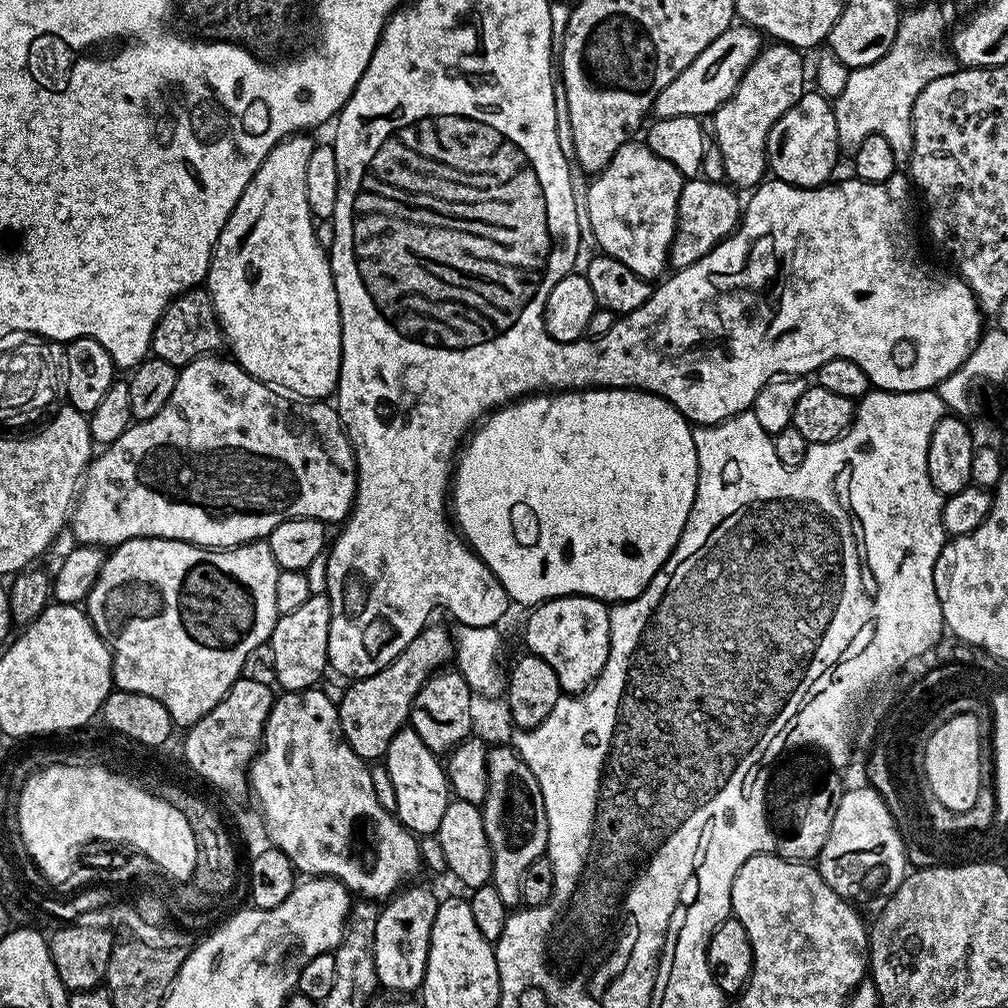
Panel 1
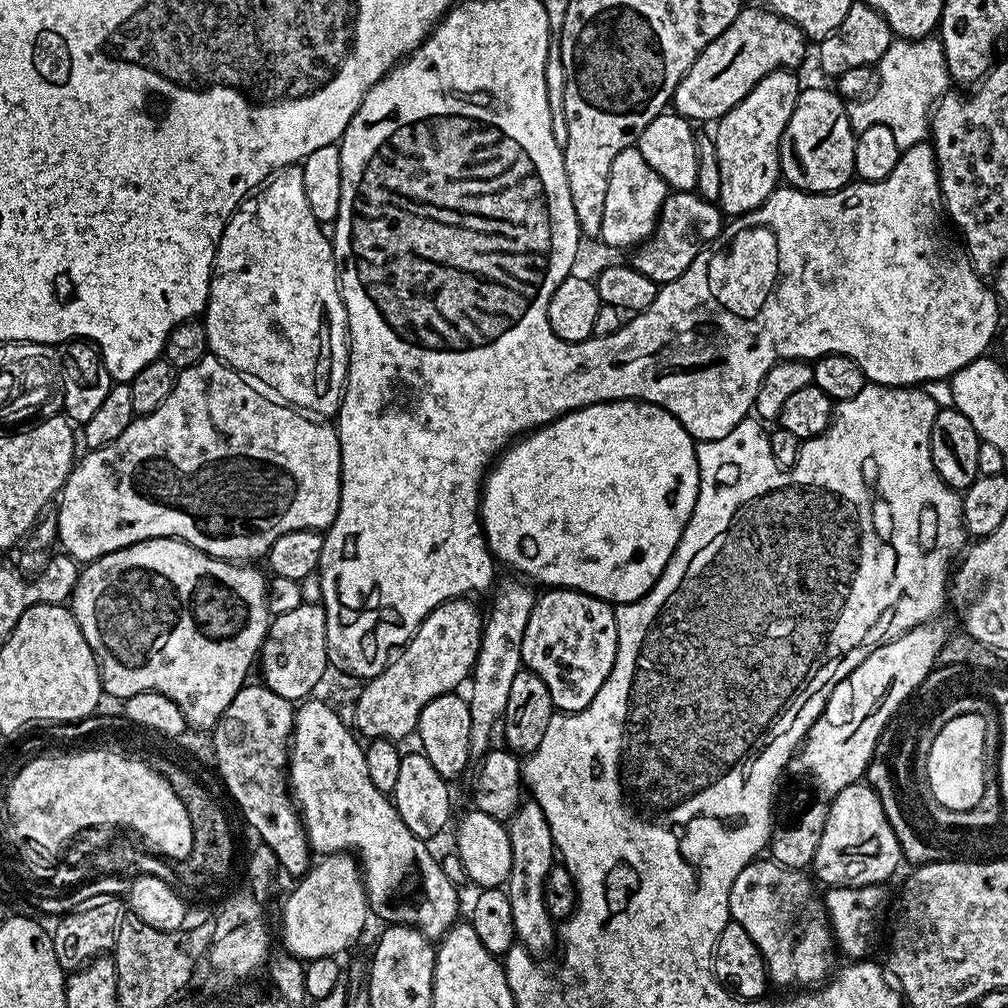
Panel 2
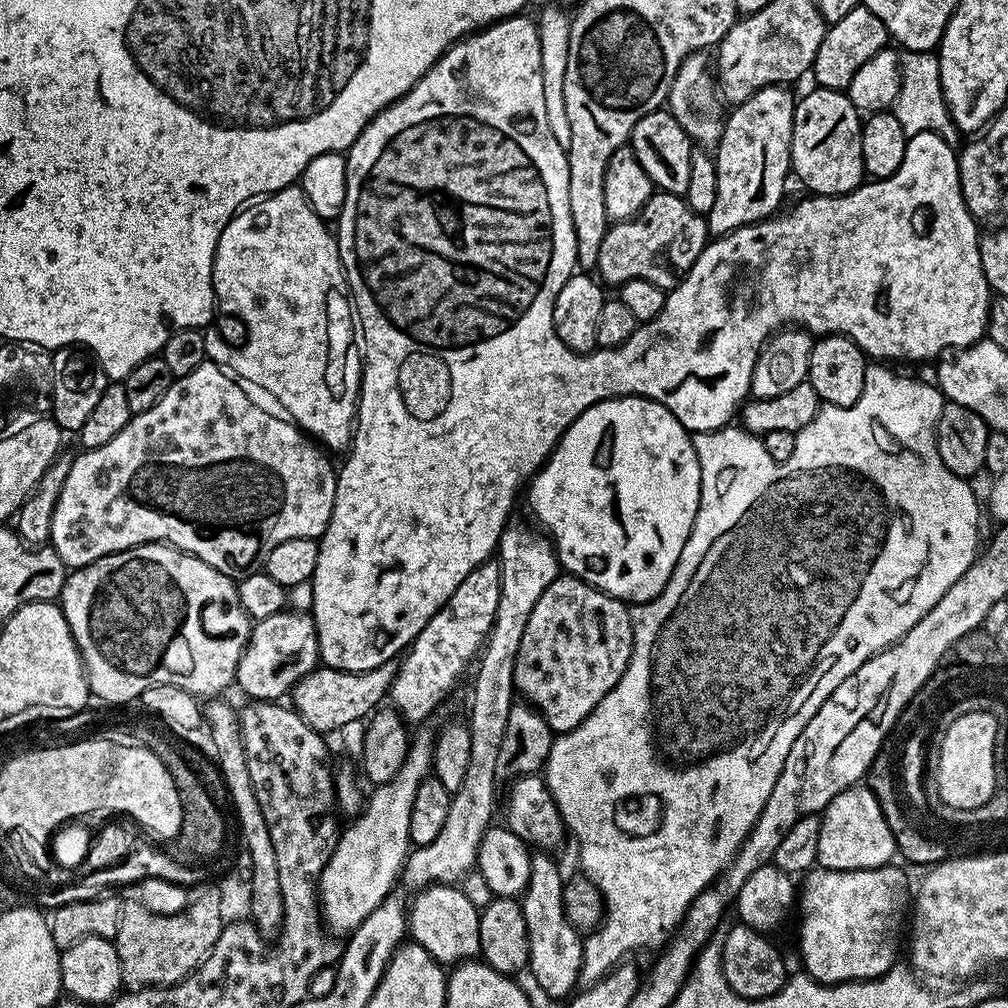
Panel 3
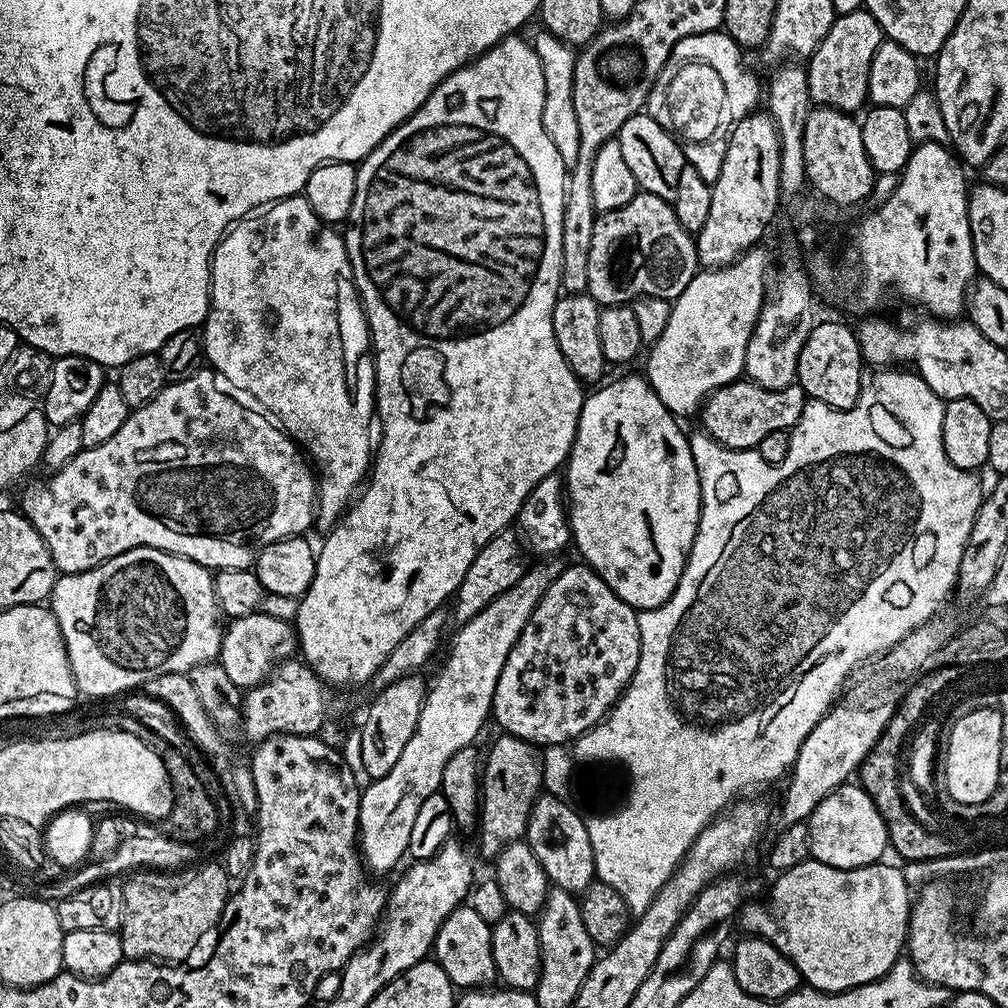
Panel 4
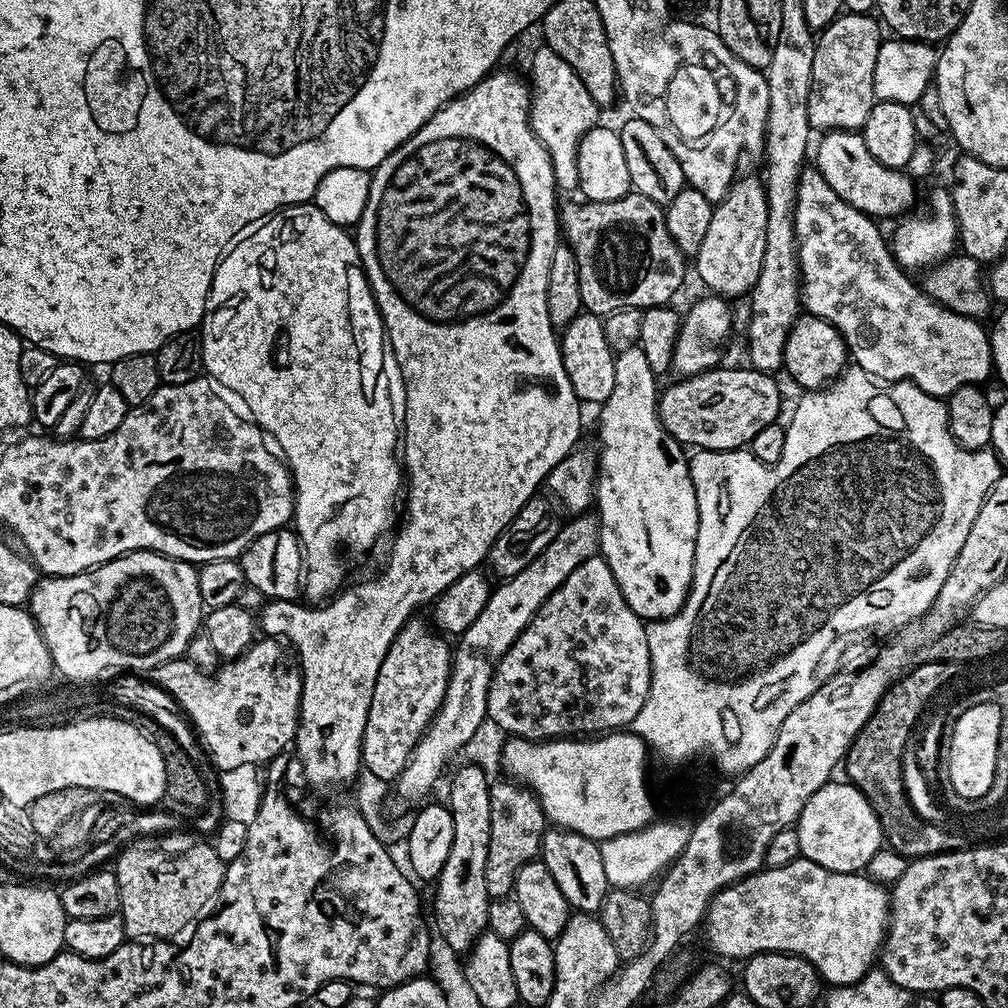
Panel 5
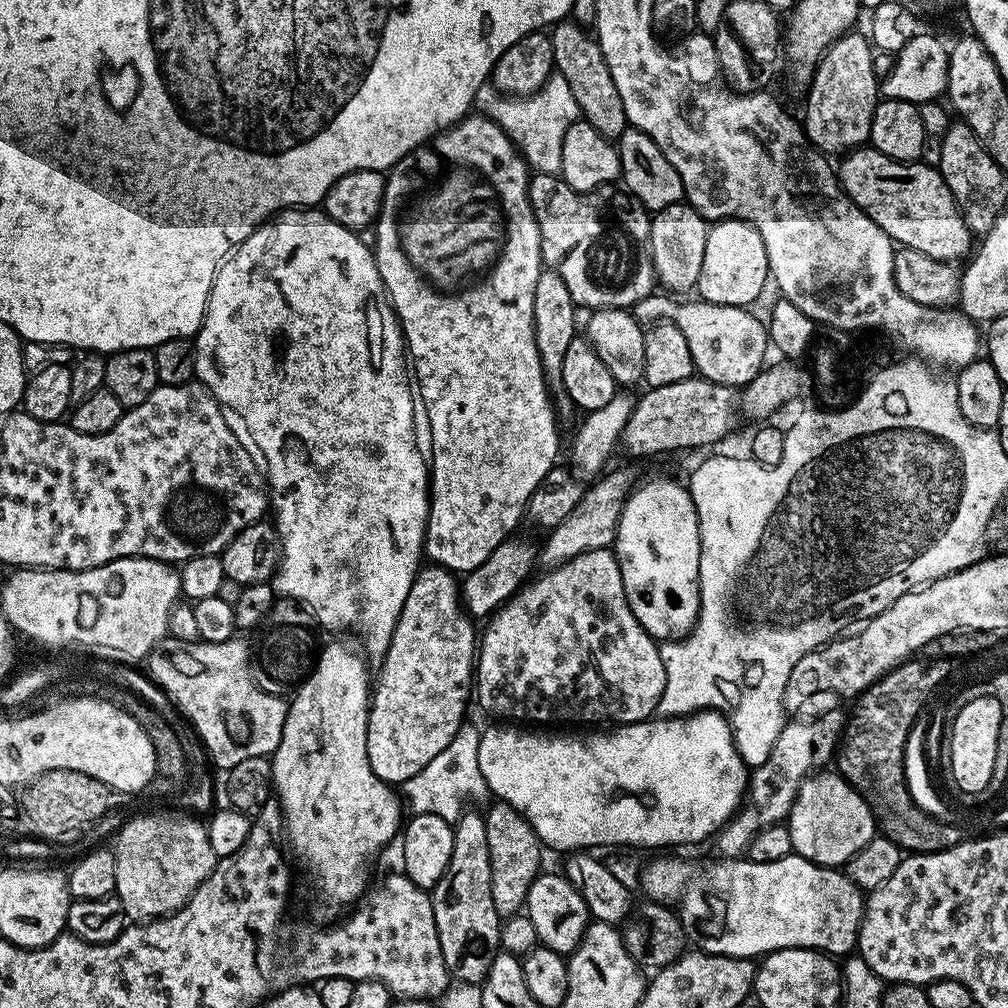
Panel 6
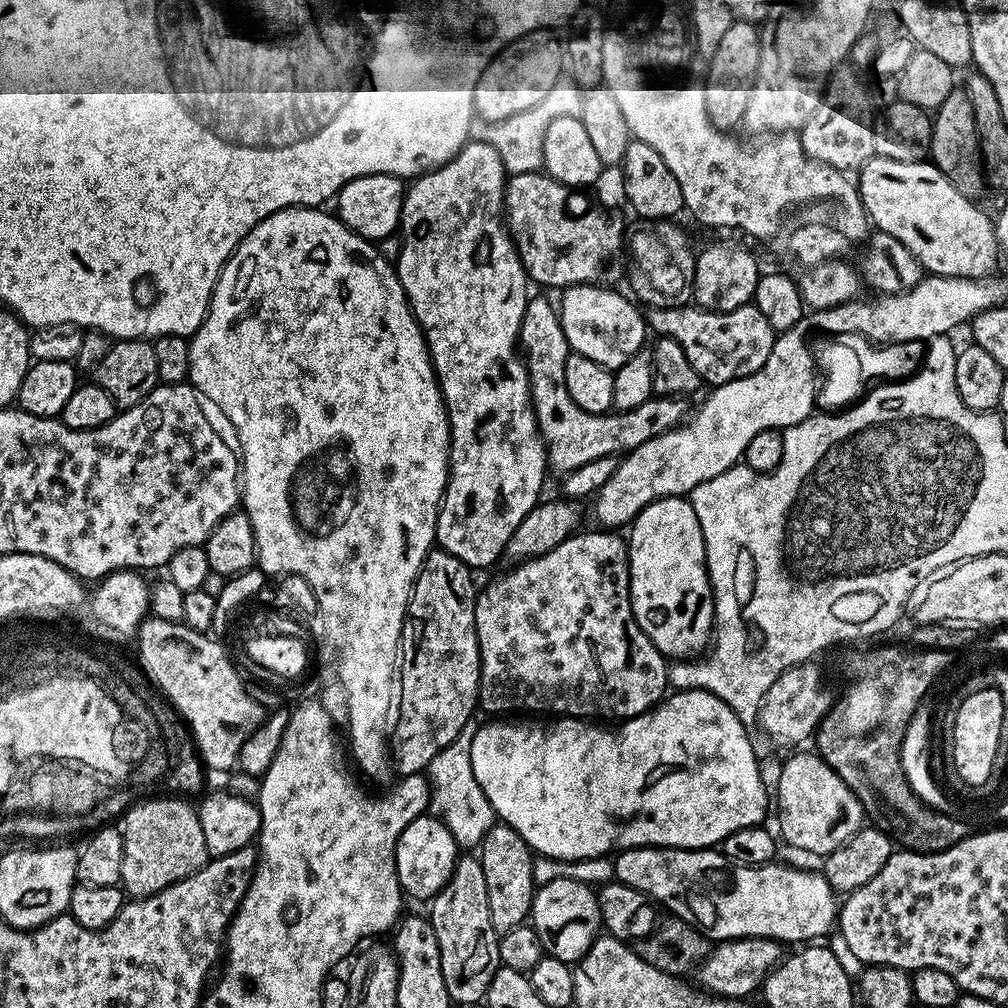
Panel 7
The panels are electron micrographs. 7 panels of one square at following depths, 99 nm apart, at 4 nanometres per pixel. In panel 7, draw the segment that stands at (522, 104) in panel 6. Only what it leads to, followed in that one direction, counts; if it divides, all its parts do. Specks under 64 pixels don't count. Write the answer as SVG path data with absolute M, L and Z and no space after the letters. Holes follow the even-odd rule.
M561 78L552 87L550 94L546 94L546 98L542 98L542 102L538 102L538 106L534 106L522 114L514 114L514 118L487 125L487 143L492 144L494 150L498 150L498 154L502 158L502 166L508 176L539 172L543 169L544 143L550 122L554 122L554 118L562 118L563 116L579 116L581 95L581 89L571 79Z

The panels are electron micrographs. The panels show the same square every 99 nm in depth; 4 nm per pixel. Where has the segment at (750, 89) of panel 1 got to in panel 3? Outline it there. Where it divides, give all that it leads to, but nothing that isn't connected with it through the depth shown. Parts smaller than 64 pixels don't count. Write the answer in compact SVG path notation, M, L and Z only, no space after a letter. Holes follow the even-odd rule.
M773 86L771 88L760 88L746 102L735 105L727 113L724 121L724 133L720 136L720 142L714 149L714 159L716 161L716 173L718 174L718 198L714 198L714 210L710 210L706 217L708 221L708 230L713 237L719 238L727 236L728 233L738 230L747 224L756 224L759 220L767 220L777 211L780 199L784 196L784 183L790 180L790 169L792 167L792 123L794 122L794 110L796 109L796 100L791 96L789 89L784 86Z

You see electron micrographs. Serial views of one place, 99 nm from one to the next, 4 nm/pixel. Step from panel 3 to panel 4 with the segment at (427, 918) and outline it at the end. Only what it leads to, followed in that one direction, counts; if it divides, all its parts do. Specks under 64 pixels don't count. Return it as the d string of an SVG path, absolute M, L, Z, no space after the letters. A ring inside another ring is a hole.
M471 906L455 908L436 934L434 959L446 970L446 978L460 990L480 990L497 983L496 963L492 949L492 925Z

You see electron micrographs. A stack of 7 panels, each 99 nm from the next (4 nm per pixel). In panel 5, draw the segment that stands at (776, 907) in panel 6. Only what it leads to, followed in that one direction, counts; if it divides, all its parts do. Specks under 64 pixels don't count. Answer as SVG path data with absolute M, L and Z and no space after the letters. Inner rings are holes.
M801 858L790 862L790 866L764 868L720 891L708 903L702 933L718 955L729 956L737 962L756 956L759 952L788 952L810 961L821 981L828 983L829 980L829 985L857 984L866 973L873 971L880 949L884 946L889 899L889 889L876 883L868 874L831 872L826 870L826 866L818 866Z

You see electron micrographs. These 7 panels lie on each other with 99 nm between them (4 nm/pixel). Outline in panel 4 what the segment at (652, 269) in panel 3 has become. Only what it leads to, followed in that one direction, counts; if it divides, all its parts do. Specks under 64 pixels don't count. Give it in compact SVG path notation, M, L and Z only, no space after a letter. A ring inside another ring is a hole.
M643 190L637 191L626 206L618 210L599 213L596 217L596 229L594 230L594 242L590 242L590 278L588 279L587 295L593 296L596 303L601 306L620 305L620 292L612 288L612 280L608 280L608 256L612 256L612 248L624 240L624 236L632 236L632 232L680 232L680 240L672 244L672 240L652 240L652 248L648 248L648 240L644 240L644 276L652 276L652 268L660 268L656 276L660 280L672 280L672 288L676 288L676 280L680 280L681 290L686 290L690 282L696 277L698 271L698 261L696 259L696 242L693 233L688 232L678 222L678 214L674 214L669 201L658 198L658 194L650 194ZM668 272L668 276L664 276Z

